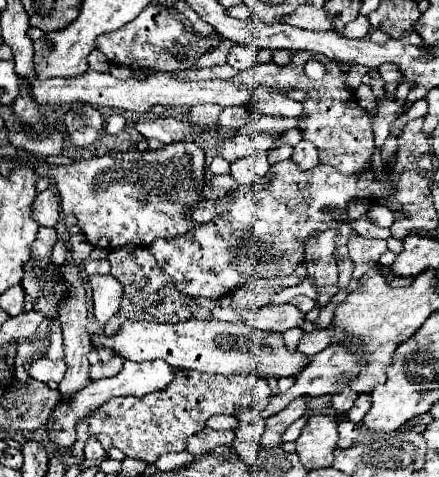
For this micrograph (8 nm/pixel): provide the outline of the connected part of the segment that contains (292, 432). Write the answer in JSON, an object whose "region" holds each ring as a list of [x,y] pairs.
{"region":[[[306,415],[304,417],[300,417],[300,419],[296,419],[288,429],[286,429],[286,435],[282,435],[282,443],[288,443],[288,441],[296,441],[298,439],[298,435],[300,435],[300,431],[302,431],[302,427],[306,425]]]}

